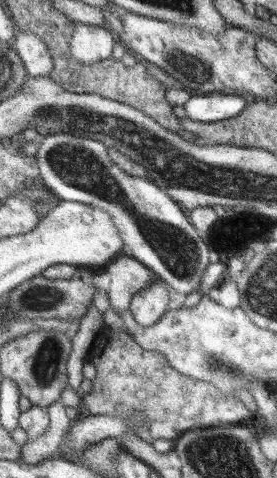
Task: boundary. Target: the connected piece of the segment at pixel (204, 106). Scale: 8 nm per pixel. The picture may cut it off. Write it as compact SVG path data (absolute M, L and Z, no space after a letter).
M193 94L185 103L185 114L193 121L215 123L231 119L239 115L247 107L250 99L239 95L220 94Z

